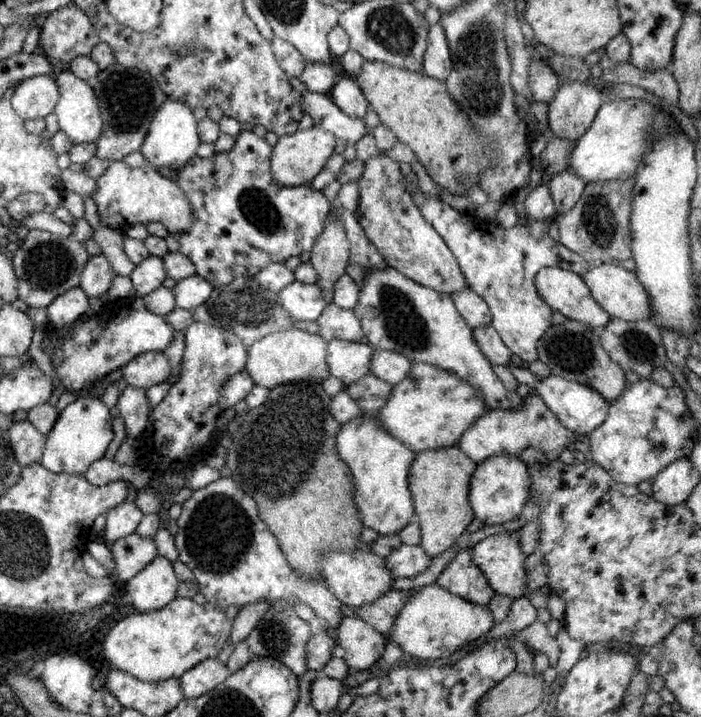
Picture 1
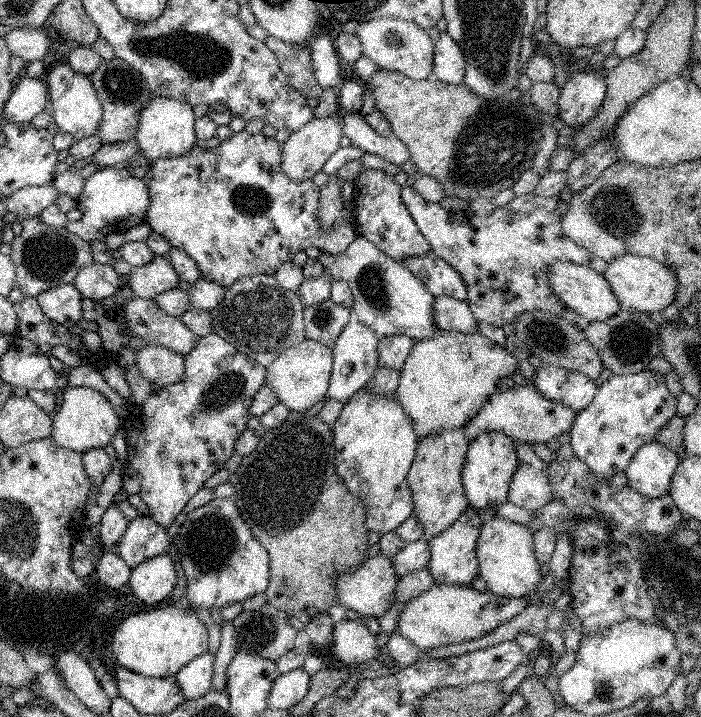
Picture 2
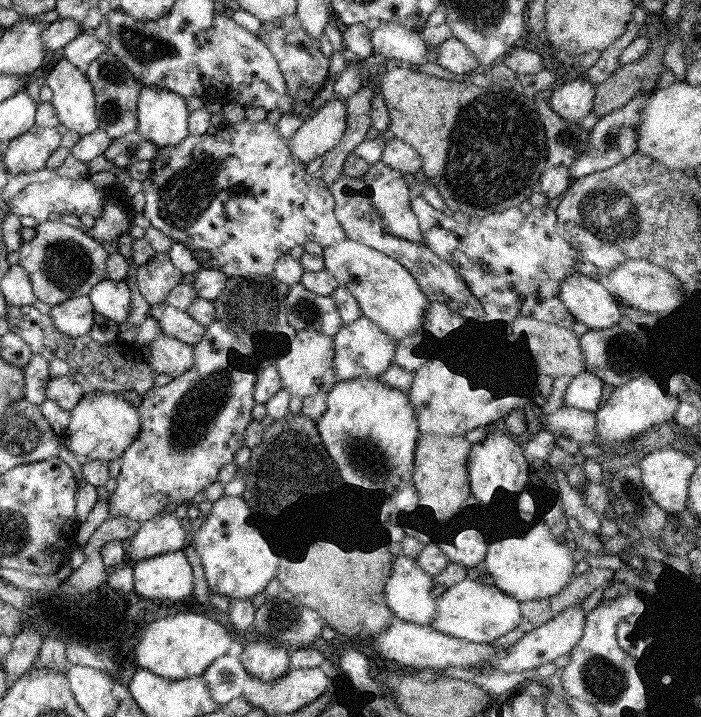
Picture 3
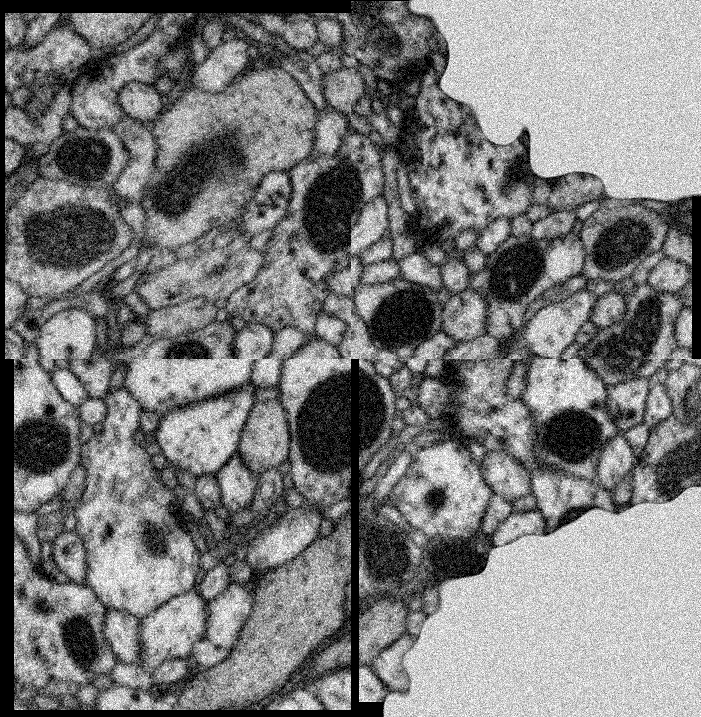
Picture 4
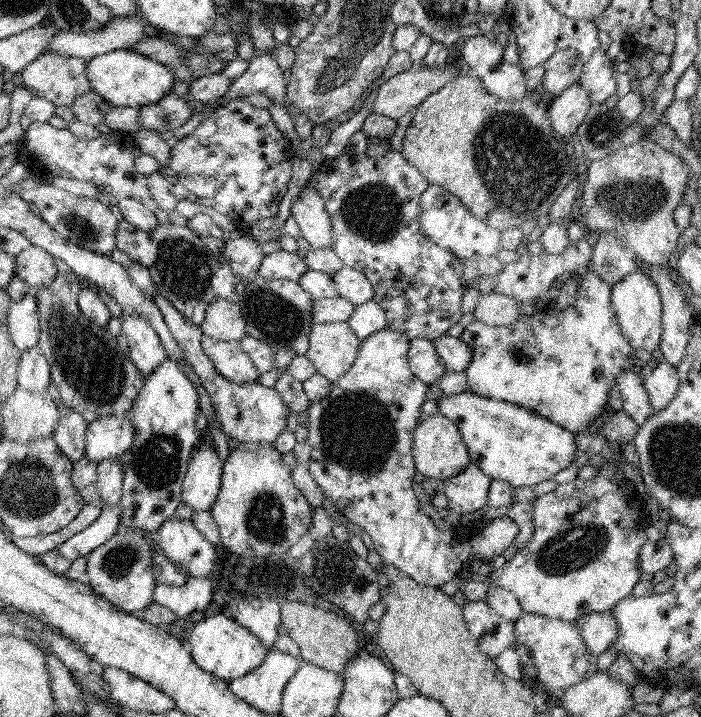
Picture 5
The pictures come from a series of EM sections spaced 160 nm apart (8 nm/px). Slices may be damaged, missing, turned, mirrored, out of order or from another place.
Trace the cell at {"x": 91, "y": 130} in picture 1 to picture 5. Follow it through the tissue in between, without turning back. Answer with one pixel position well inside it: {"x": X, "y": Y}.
{"x": 57, "y": 79}

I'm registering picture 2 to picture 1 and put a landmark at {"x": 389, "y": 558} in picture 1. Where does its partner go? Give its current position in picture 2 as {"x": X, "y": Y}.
{"x": 379, "y": 558}

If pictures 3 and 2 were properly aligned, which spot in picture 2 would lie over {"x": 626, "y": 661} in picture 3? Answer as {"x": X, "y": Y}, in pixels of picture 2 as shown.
{"x": 626, "y": 656}

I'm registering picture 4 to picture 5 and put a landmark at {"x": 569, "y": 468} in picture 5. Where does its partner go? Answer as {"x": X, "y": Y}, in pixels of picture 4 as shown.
{"x": 150, "y": 451}

